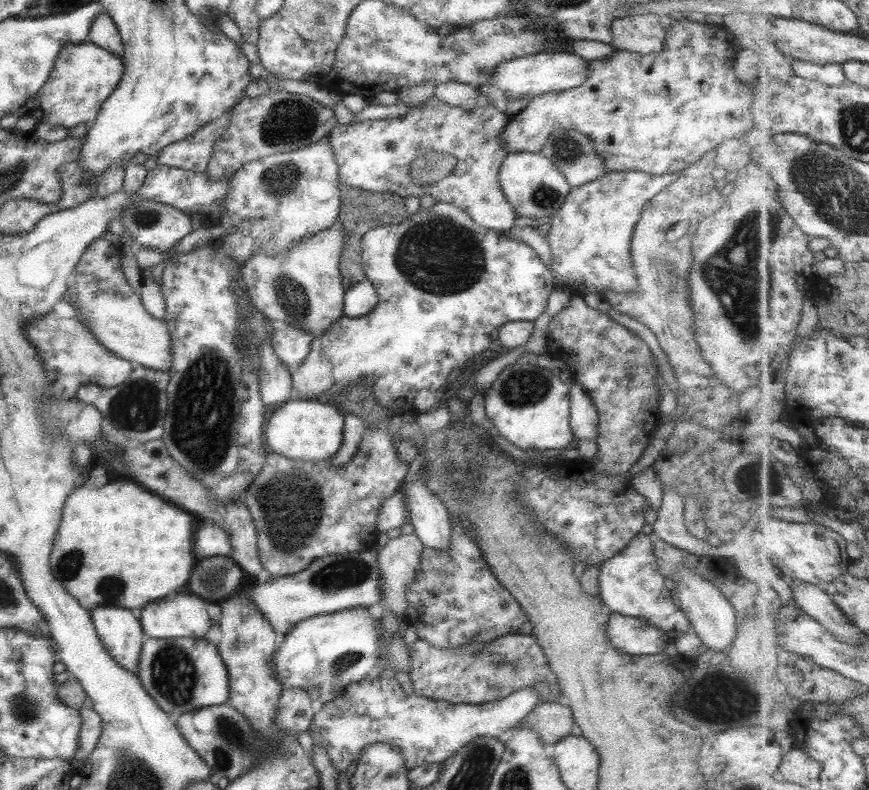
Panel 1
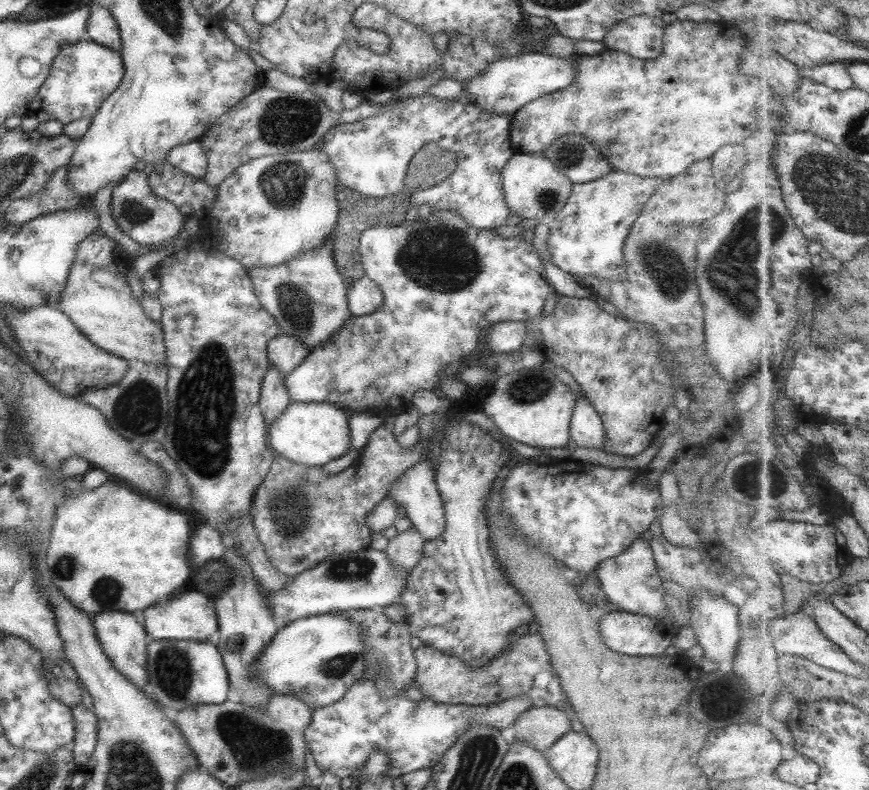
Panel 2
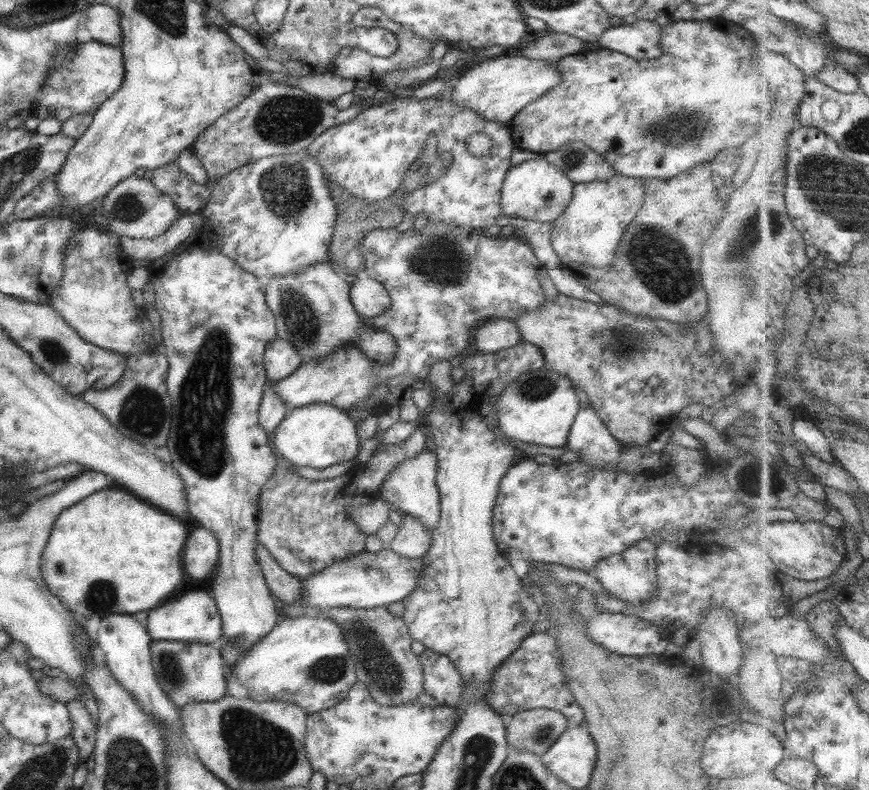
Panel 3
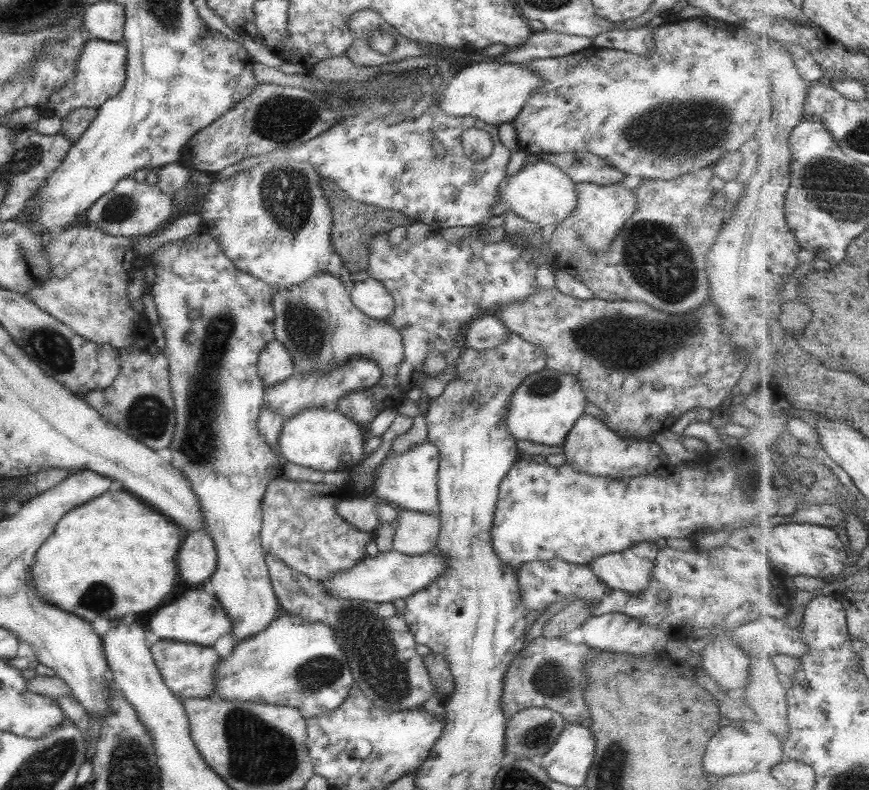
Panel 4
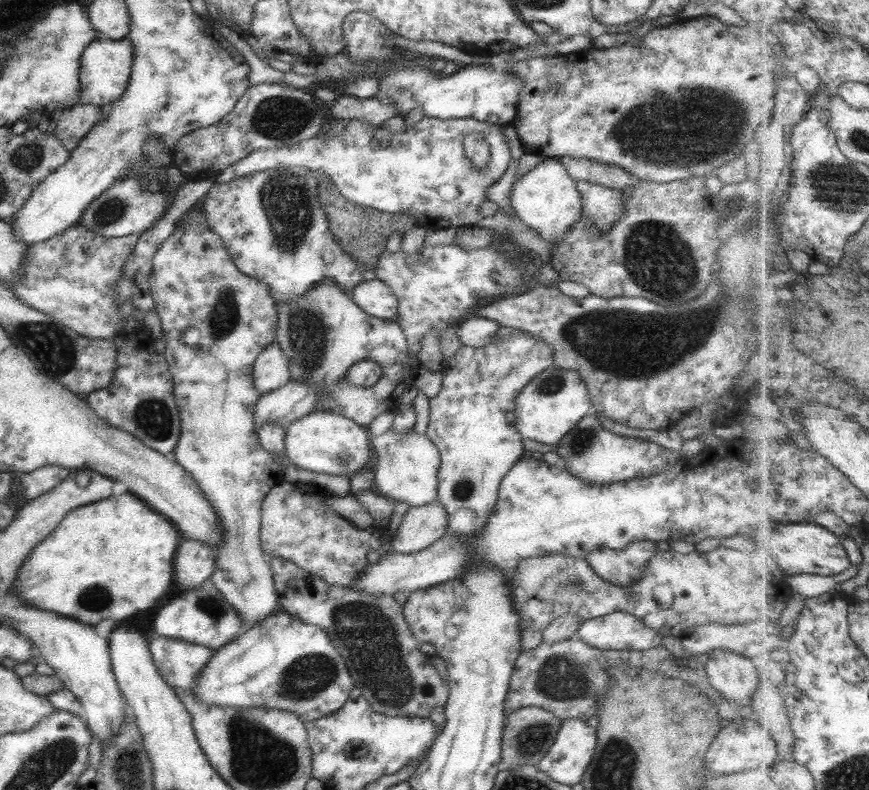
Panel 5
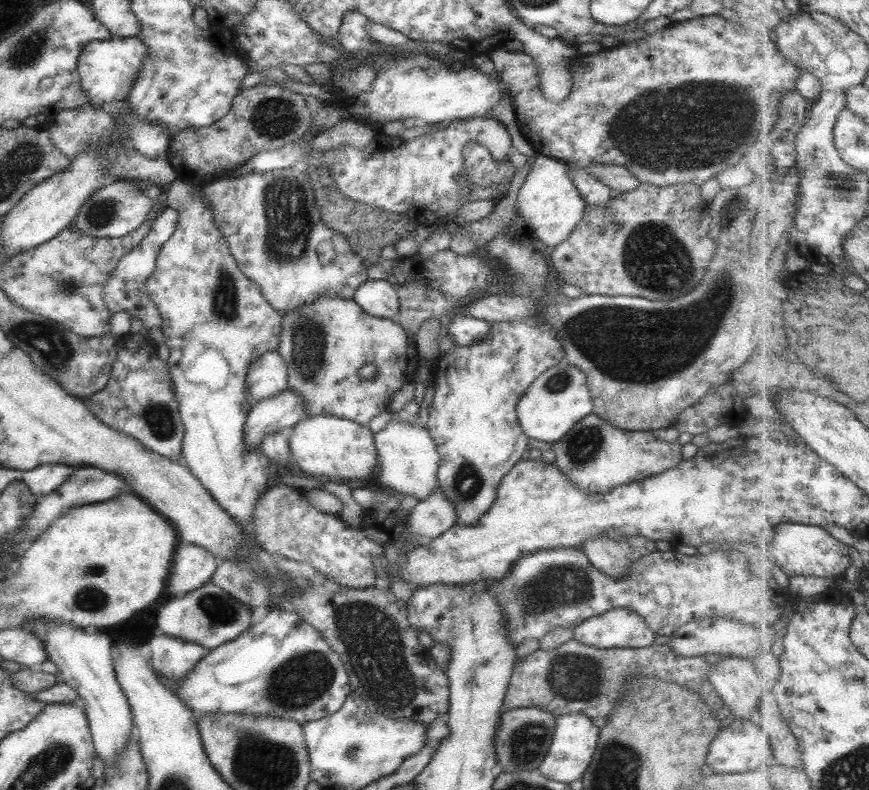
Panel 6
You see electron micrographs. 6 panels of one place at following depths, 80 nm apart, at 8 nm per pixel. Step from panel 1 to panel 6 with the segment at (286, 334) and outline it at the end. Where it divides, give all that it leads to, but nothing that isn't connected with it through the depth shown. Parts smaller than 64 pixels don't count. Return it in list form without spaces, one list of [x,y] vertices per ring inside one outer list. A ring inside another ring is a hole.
[[[277,352],[254,359],[245,375],[246,396],[251,403],[275,396],[288,388],[285,362]]]

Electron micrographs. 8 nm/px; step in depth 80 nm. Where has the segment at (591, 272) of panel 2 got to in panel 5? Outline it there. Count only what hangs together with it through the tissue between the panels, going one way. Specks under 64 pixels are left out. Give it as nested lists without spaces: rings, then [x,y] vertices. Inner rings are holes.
[[[576,181],[579,191],[581,212],[578,221],[587,219],[597,235],[604,235],[611,222],[617,218],[622,207],[621,191],[589,181]]]

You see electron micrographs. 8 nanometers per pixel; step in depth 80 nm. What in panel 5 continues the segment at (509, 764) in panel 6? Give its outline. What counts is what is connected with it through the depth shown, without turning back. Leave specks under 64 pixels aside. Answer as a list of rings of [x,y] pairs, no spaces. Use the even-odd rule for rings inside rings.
[[[523,707],[505,715],[500,736],[500,760],[511,769],[523,765],[536,765],[554,741],[562,720],[537,707]]]

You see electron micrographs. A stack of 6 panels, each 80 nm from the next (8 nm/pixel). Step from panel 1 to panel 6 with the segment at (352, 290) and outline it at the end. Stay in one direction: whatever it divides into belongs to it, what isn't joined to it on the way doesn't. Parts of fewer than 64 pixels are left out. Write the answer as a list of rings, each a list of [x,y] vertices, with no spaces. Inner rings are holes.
[[[367,279],[353,294],[353,303],[368,316],[391,319],[398,310],[398,297],[393,285],[383,280]]]

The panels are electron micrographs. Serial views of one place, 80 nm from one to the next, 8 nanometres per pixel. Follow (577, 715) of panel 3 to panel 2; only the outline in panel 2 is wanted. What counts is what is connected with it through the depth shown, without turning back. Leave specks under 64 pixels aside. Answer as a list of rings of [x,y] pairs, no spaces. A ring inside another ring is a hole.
[[[537,633],[513,638],[505,652],[479,668],[470,668],[468,664],[463,664],[460,657],[447,656],[425,644],[415,649],[413,656],[416,664],[413,683],[424,698],[433,702],[481,706],[524,696],[531,707],[552,706],[561,709],[570,718],[575,717]]]

